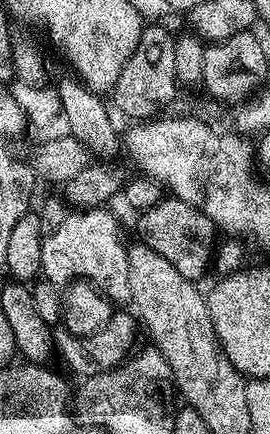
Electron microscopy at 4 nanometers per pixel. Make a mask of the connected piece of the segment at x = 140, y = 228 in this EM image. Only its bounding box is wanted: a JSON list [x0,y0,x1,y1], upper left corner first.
[136,197,215,281]

